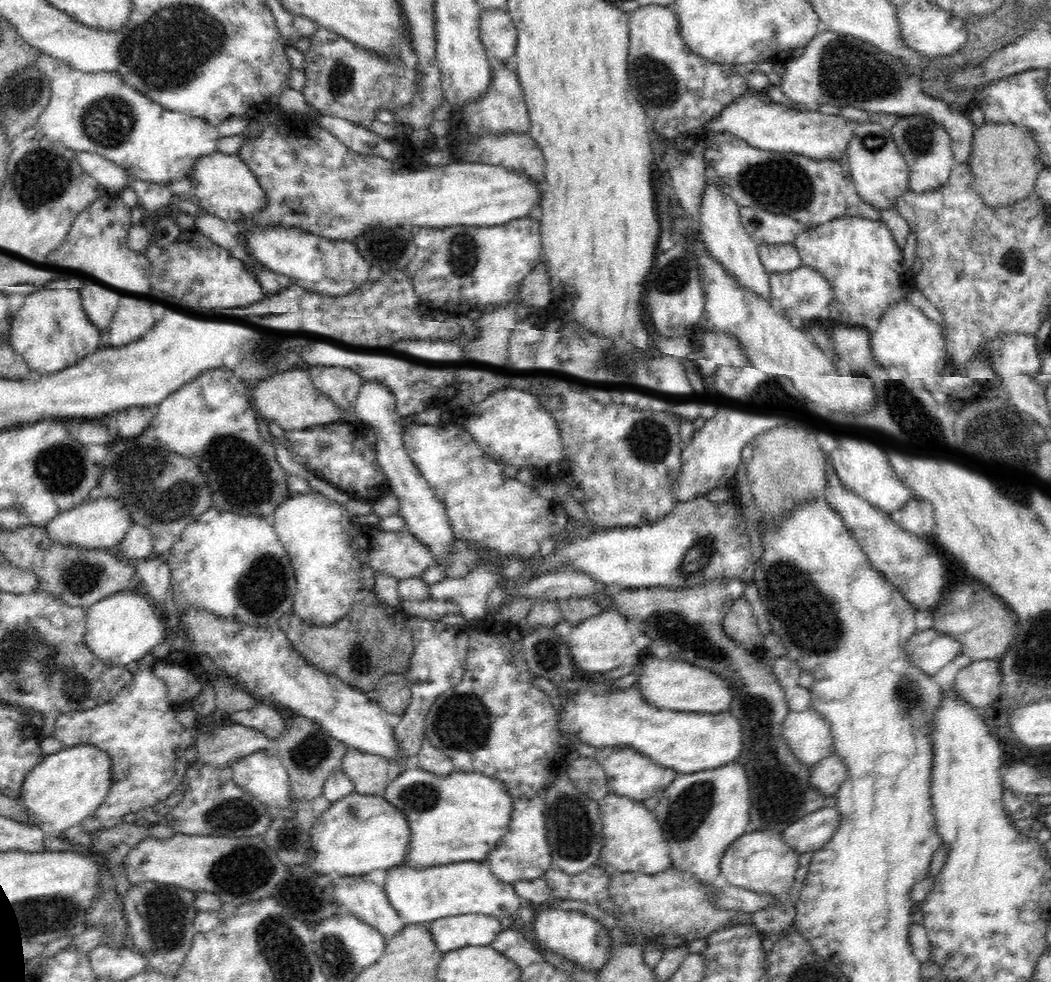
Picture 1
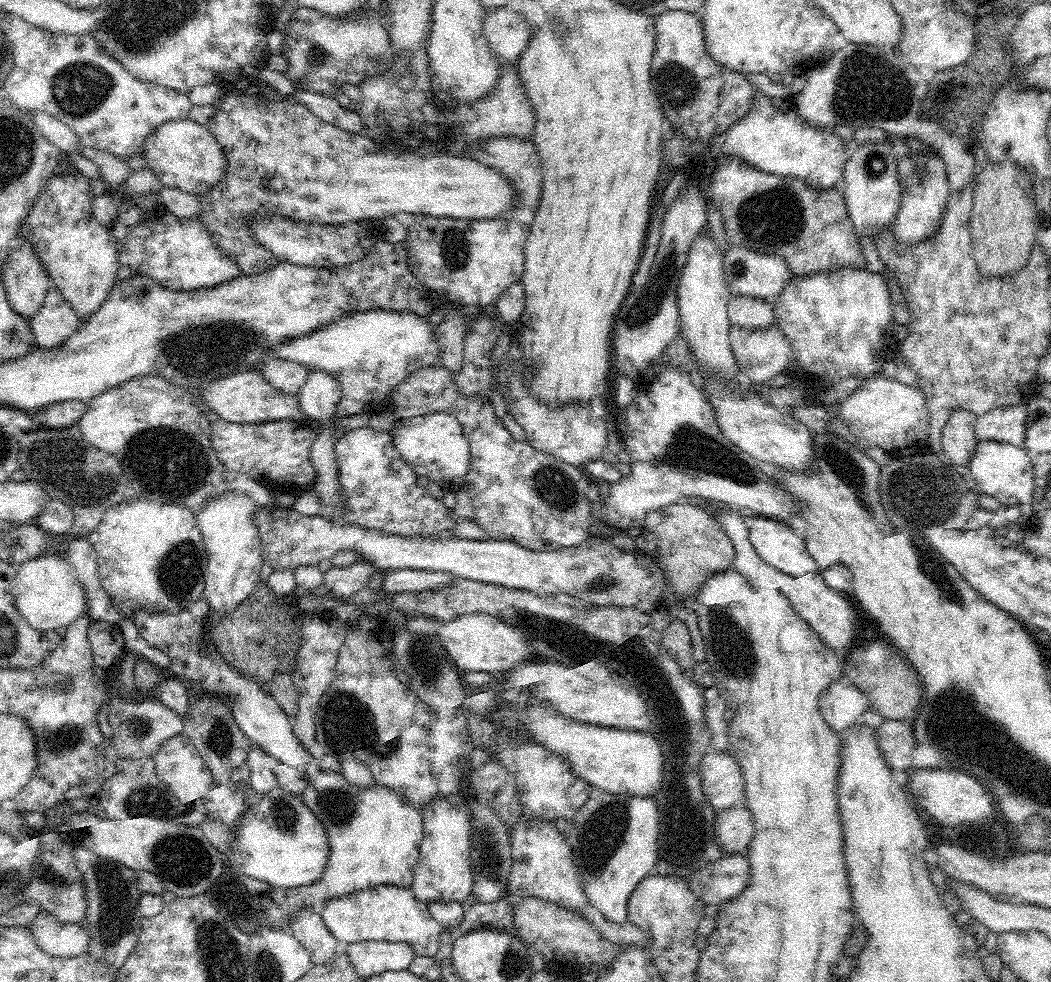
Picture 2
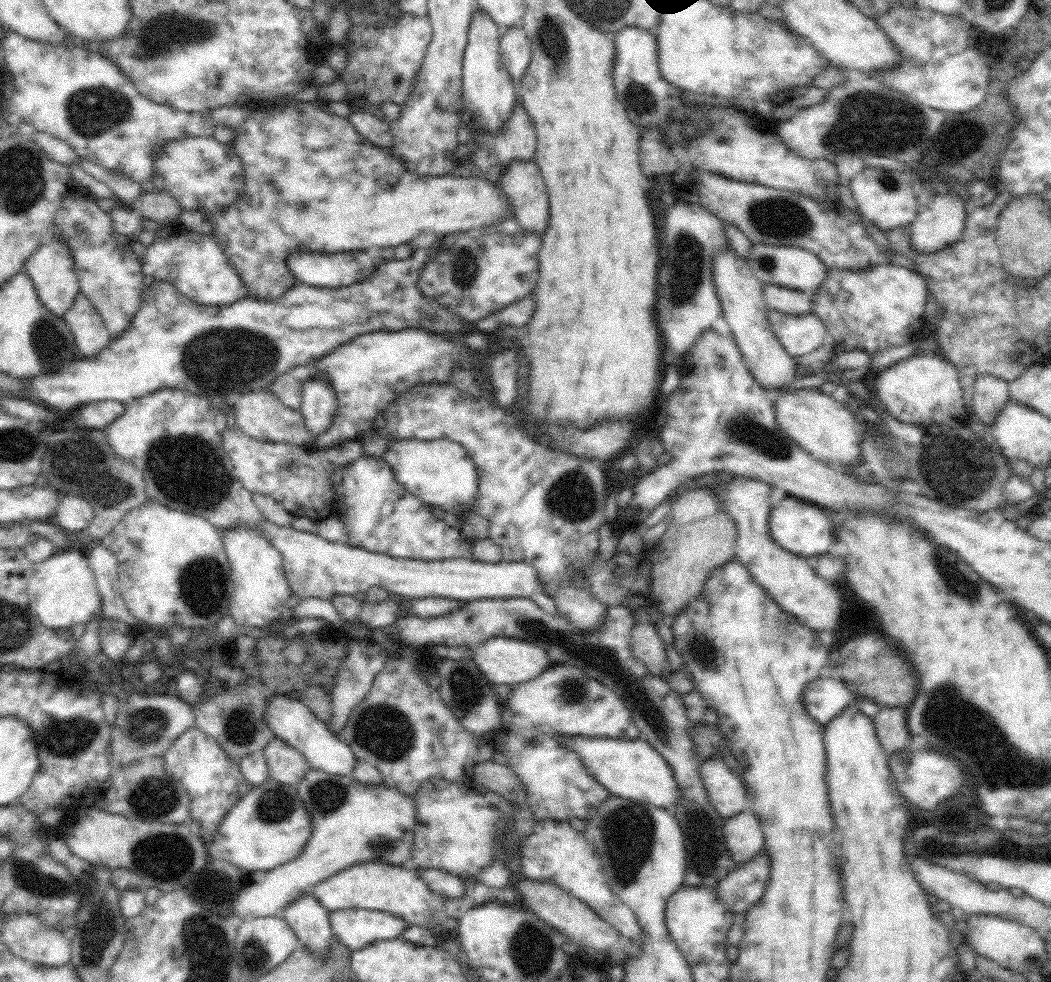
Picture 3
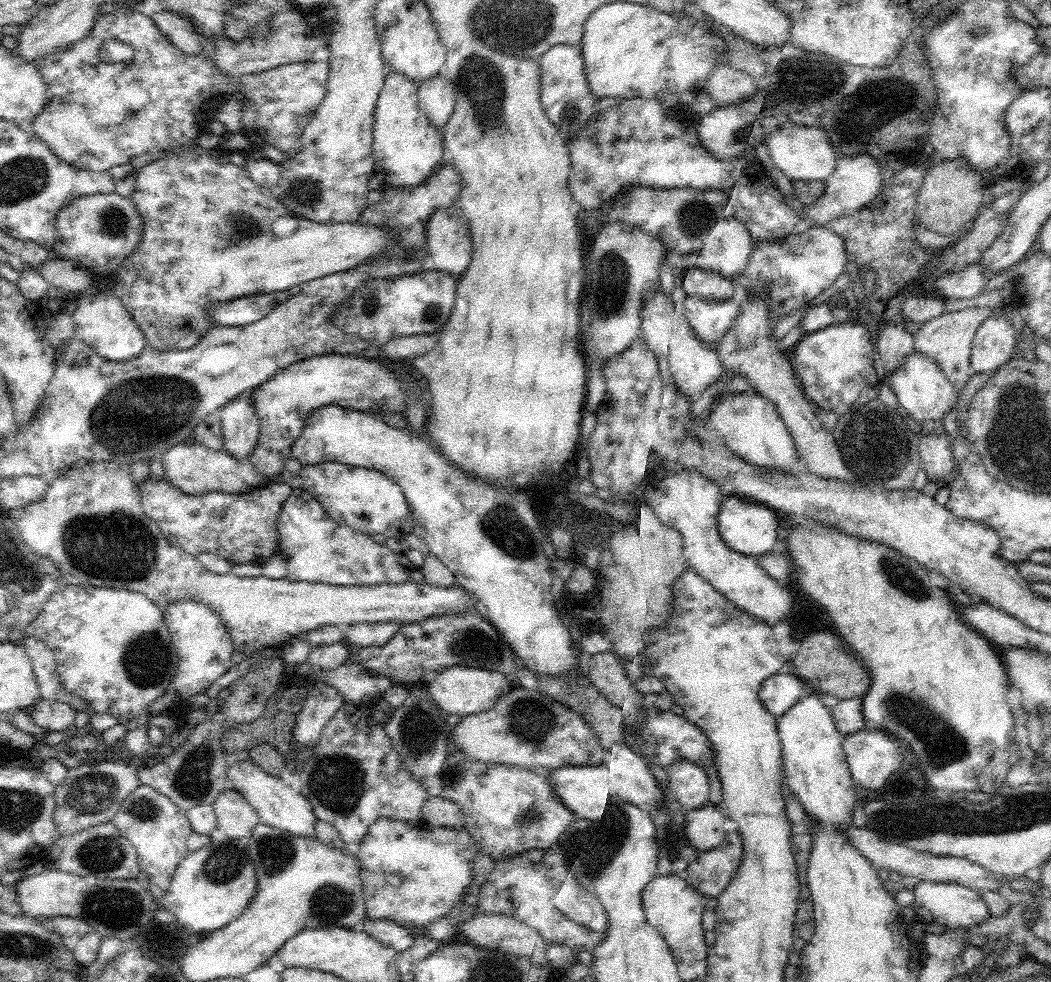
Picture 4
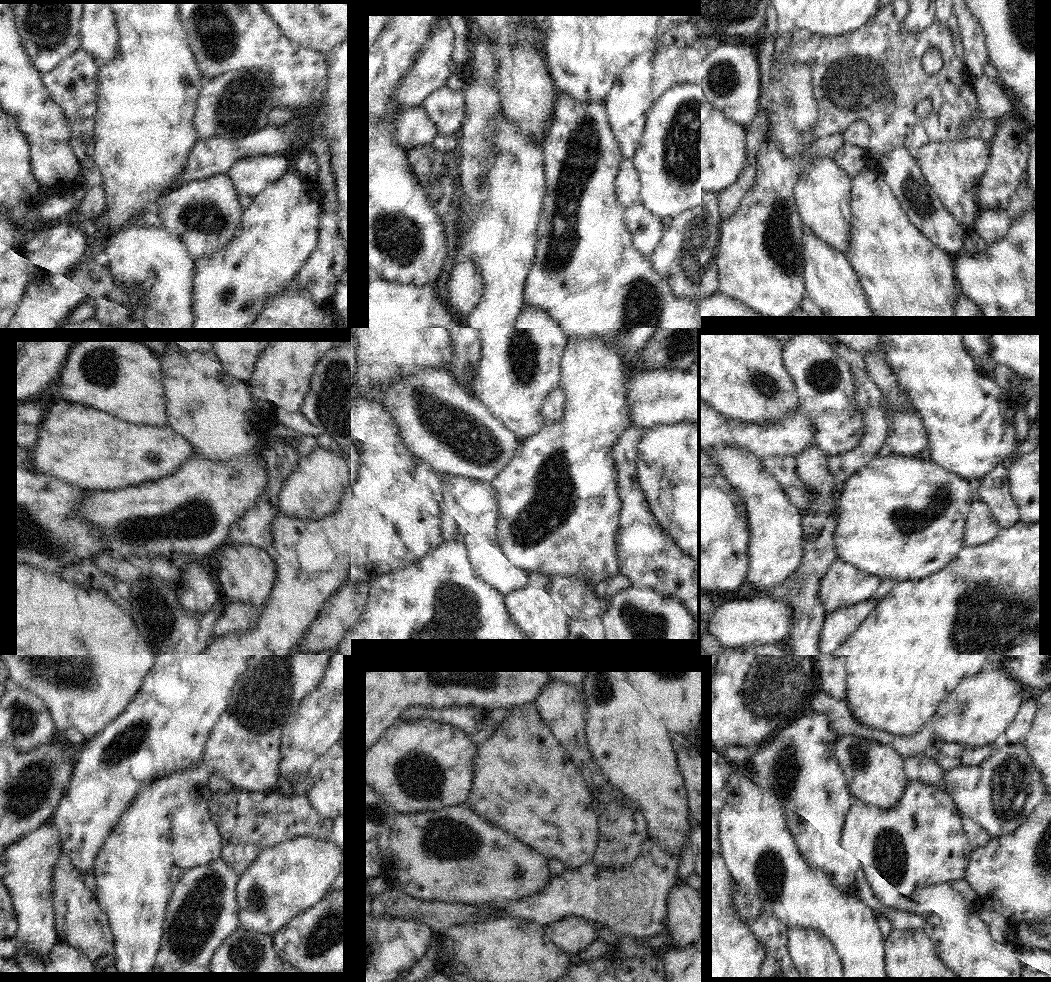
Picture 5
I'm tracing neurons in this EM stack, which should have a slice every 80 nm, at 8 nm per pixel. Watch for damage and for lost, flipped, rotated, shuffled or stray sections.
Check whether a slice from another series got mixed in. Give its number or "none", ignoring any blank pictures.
5

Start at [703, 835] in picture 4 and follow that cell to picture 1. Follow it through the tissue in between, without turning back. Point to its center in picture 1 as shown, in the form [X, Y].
[827, 774]

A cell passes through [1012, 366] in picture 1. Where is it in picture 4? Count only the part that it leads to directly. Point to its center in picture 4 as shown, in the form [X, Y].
[949, 337]

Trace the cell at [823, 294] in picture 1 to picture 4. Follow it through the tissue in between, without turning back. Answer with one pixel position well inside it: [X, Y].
[708, 322]

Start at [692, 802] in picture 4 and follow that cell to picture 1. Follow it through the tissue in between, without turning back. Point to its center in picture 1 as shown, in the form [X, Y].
[804, 729]

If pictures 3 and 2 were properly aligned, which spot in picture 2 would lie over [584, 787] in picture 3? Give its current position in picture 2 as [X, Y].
[574, 783]

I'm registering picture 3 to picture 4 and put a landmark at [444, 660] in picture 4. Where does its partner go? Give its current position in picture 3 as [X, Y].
[487, 633]

